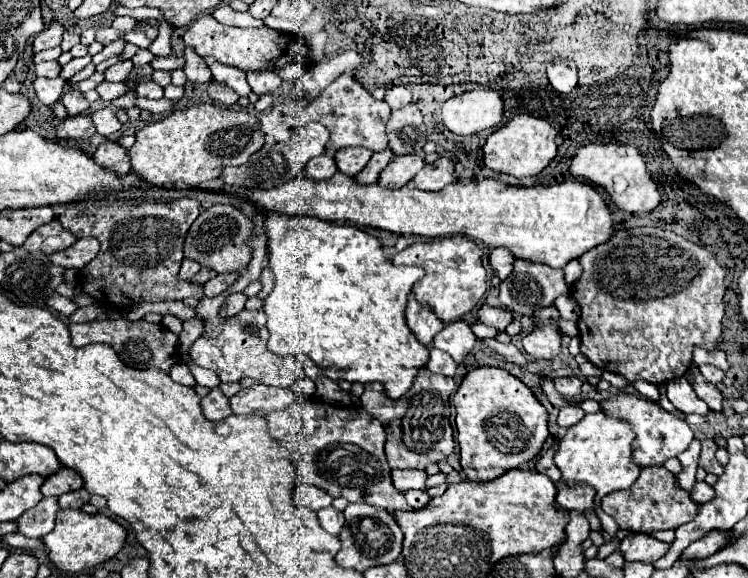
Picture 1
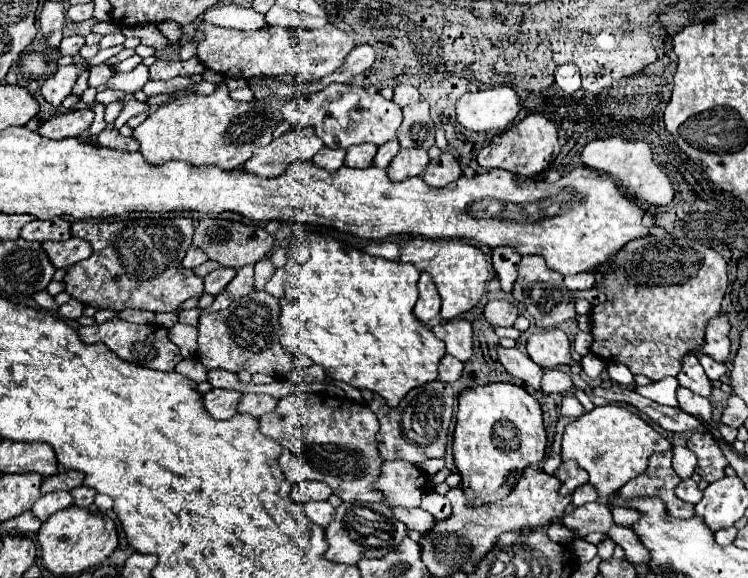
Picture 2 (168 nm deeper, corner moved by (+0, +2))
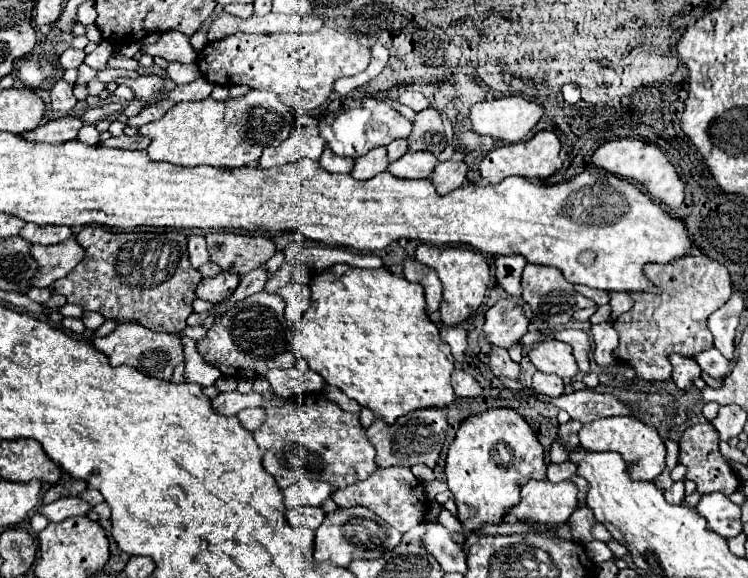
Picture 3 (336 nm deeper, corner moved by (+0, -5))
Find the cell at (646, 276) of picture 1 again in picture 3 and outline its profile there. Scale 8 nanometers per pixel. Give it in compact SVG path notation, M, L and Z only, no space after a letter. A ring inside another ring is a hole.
M704 254L684 256L670 264L648 264L644 272L652 278L654 286L660 286L662 294L632 292L634 306L614 322L614 330L620 336L620 346L614 350L614 356L626 360L636 376L666 382L670 380L670 354L678 352L692 358L714 346L706 320L728 302L732 296L732 282L726 266Z

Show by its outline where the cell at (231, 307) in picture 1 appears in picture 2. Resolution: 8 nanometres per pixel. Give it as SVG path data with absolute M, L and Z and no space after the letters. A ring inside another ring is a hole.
M246 265L242 269L238 269L238 275L228 283L228 287L214 299L214 303L208 307L208 311L218 311L218 309L226 309L232 301L242 299L244 295L248 295L252 291L254 285L254 269L252 265Z

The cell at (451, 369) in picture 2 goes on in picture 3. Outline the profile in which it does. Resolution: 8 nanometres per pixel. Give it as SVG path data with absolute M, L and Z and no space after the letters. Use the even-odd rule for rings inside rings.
M460 368L454 370L454 374L452 374L452 388L454 388L456 396L464 396L464 398L480 398L480 396L484 396L484 390L476 382L476 378L472 378L470 374L466 374Z

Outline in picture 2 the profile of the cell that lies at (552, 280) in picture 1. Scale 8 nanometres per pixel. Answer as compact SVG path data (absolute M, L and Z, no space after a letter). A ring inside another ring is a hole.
M538 255L532 257L522 257L520 267L518 267L518 279L514 283L512 289L512 297L524 305L524 309L532 315L532 319L536 321L538 327L548 329L548 327L556 327L566 319L572 319L576 315L574 305L568 299L568 289L562 283L562 275L548 269L544 259Z

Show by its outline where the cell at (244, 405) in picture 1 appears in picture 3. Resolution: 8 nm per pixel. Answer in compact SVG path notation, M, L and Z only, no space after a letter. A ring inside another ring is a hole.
M246 408L246 410L238 412L238 420L246 430L254 432L266 420L266 412L264 412L264 408Z

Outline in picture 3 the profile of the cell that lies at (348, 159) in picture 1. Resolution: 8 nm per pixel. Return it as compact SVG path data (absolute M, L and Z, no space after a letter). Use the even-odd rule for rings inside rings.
M374 148L366 156L356 158L356 166L352 170L352 176L356 180L370 180L376 174L384 172L388 168L390 160L386 156L386 148Z

